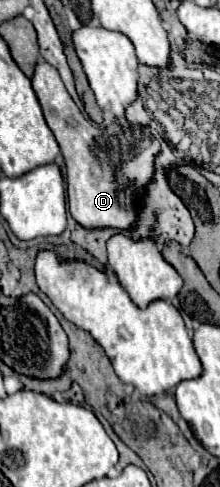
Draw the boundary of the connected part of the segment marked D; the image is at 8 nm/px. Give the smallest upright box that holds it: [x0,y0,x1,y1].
[31,59,161,231]

